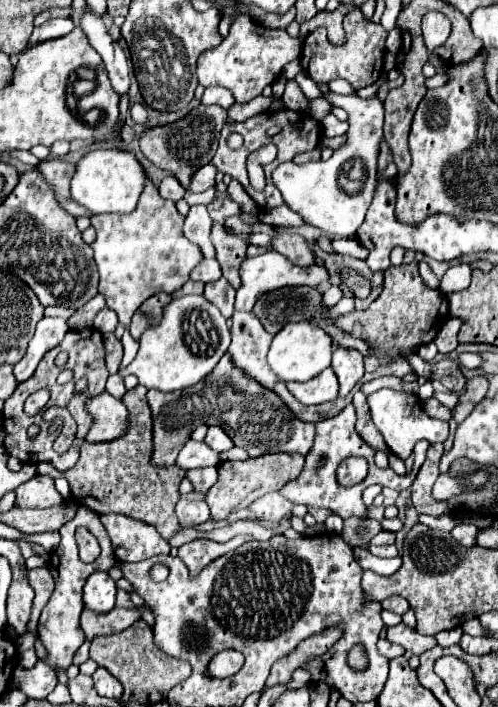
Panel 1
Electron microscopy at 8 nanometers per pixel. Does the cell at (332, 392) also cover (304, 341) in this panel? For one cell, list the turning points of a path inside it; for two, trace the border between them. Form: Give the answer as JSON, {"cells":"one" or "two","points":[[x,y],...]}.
{"cells":"two","points":[[287,384],[289,382],[309,381],[310,379],[316,377],[316,375],[322,373],[324,369],[331,367]]}

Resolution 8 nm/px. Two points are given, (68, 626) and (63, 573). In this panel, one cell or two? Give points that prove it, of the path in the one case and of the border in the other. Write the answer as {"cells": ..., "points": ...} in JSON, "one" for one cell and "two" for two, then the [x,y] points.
{"cells":"one","points":[[73,611]]}

